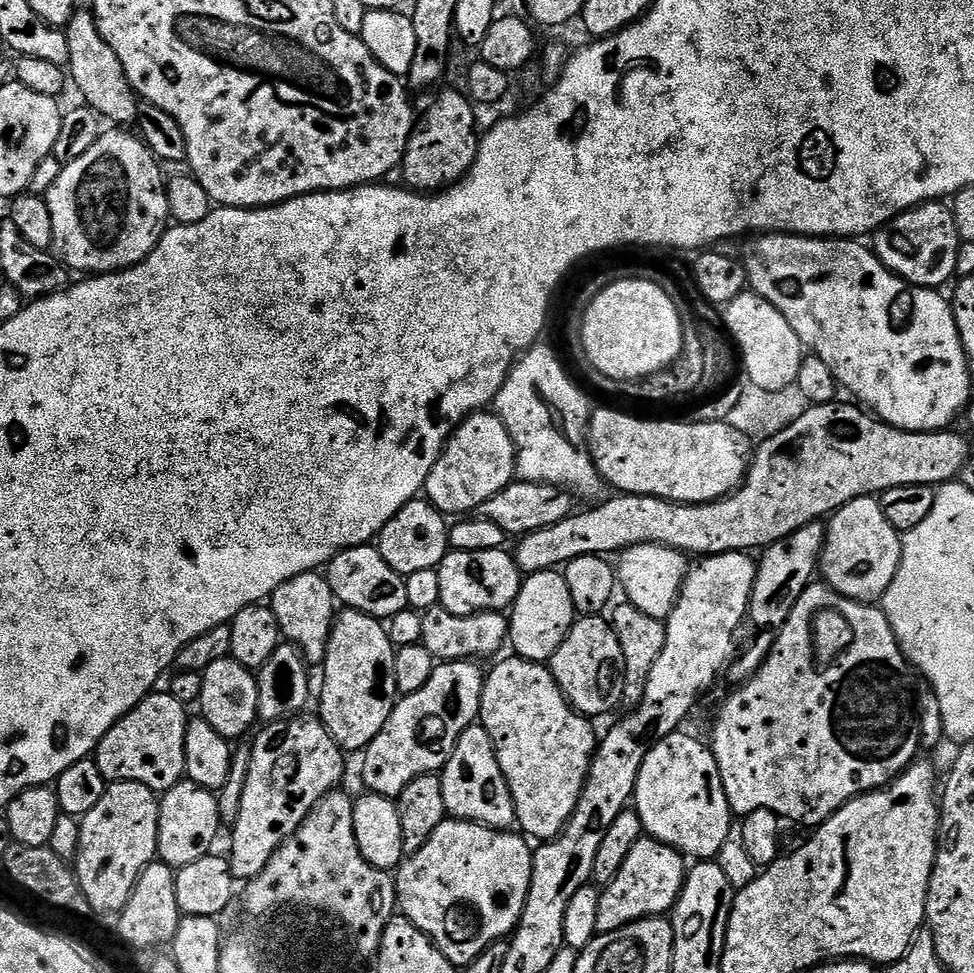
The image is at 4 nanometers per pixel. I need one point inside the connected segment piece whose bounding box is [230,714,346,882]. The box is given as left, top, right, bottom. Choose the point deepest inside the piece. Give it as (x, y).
(293, 763)

